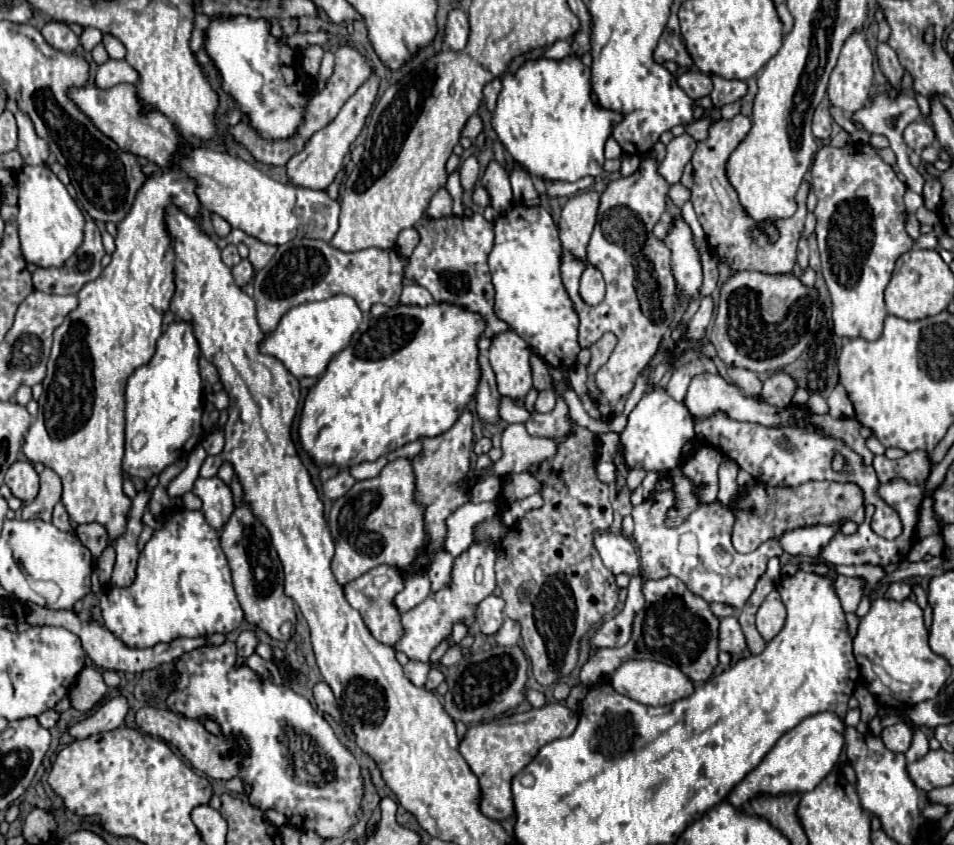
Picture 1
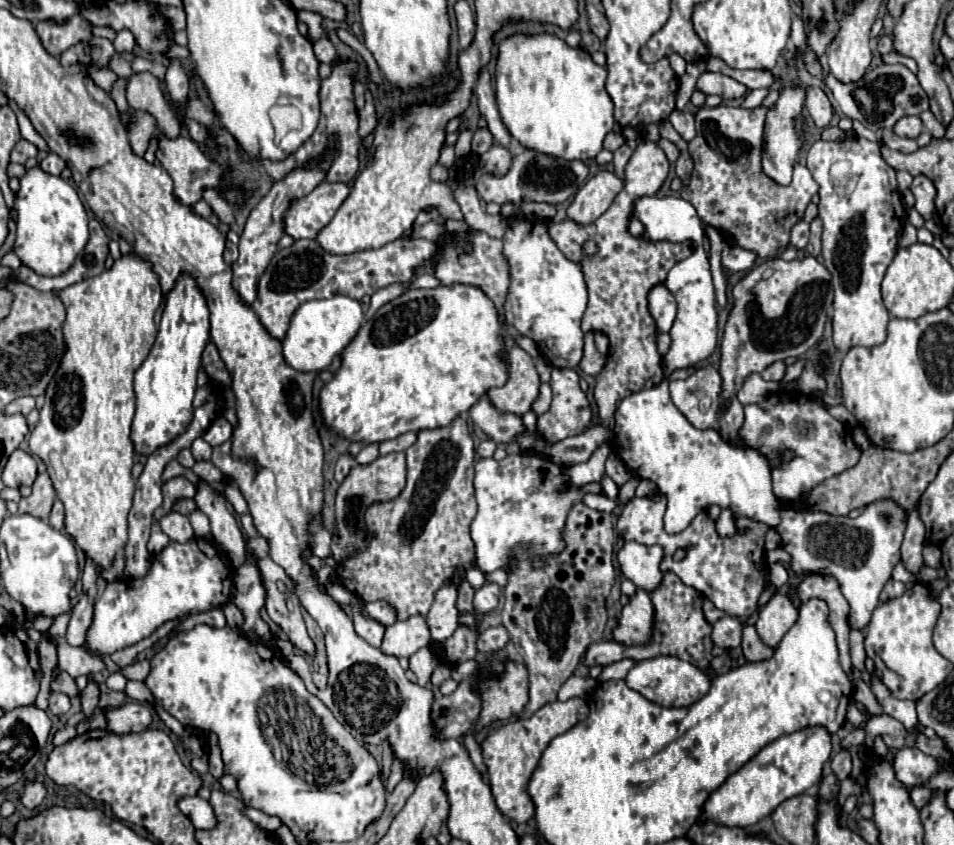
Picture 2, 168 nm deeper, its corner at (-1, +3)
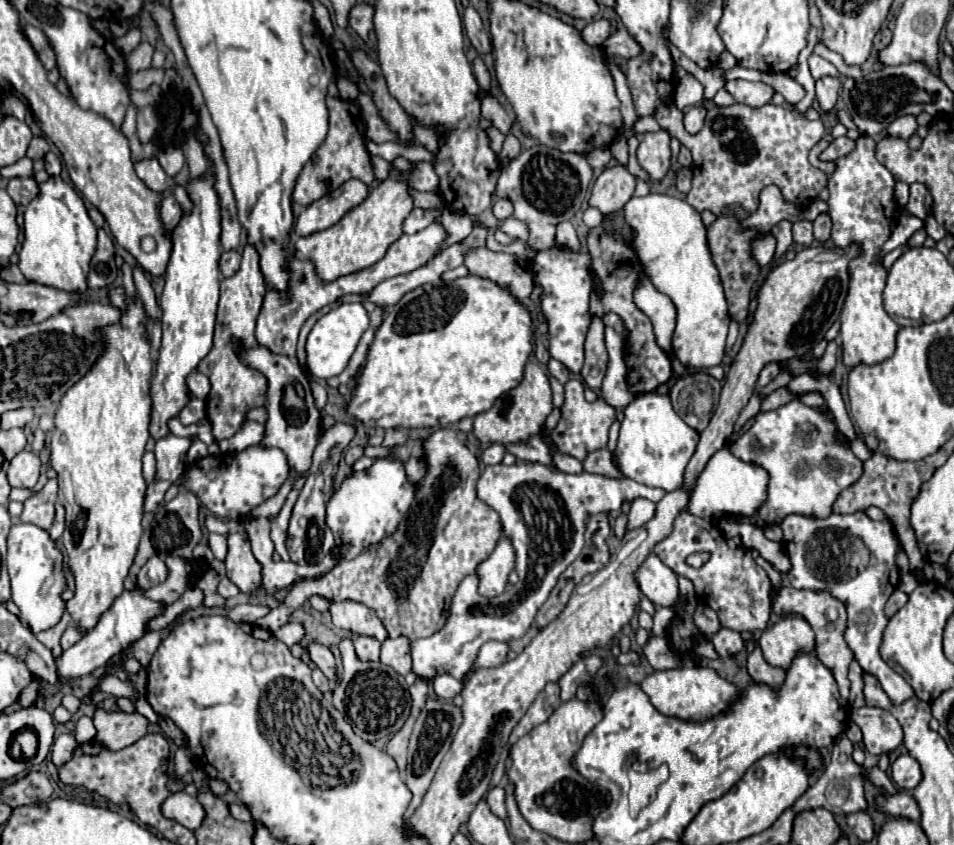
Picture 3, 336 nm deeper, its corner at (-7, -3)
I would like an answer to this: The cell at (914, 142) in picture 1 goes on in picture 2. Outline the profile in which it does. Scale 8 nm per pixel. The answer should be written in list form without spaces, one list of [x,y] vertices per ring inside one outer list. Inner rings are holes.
[[[902,117],[896,125],[894,125],[894,133],[900,137],[912,137],[916,139],[922,131],[922,121],[920,117]]]

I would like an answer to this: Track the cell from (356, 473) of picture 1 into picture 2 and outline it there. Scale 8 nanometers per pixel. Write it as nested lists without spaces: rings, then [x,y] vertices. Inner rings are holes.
[[[368,443],[368,445],[356,455],[356,461],[358,461],[360,465],[366,465],[366,463],[372,463],[378,455],[380,455],[380,453],[378,453],[378,445],[376,445],[376,443]]]

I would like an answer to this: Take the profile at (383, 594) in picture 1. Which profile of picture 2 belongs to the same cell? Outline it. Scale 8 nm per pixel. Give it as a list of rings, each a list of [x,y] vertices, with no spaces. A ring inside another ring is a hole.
[[[356,599],[356,609],[352,609],[352,621],[354,621],[354,631],[366,641],[366,643],[370,643],[372,647],[380,647],[380,643],[382,643],[382,637],[384,637],[384,627],[378,623],[378,621],[372,621],[372,619],[366,619],[366,617],[362,617],[362,613],[360,613],[360,609],[358,607],[362,607],[362,599]]]

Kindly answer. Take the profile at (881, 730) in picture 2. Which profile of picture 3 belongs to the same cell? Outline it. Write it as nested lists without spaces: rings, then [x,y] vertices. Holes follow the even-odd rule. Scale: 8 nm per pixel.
[[[880,707],[852,709],[850,719],[862,729],[866,751],[872,755],[890,753],[904,741],[902,725],[886,709]]]

